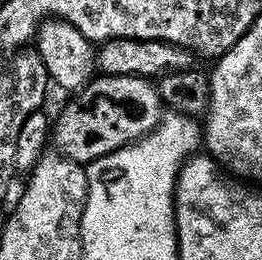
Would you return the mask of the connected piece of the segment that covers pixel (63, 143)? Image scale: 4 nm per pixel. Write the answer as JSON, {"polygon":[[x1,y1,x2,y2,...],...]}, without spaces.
{"polygon":[[99,74,77,99,78,103,68,104,53,120,52,143,61,154,83,165,149,135,164,114,157,86,144,75]]}

